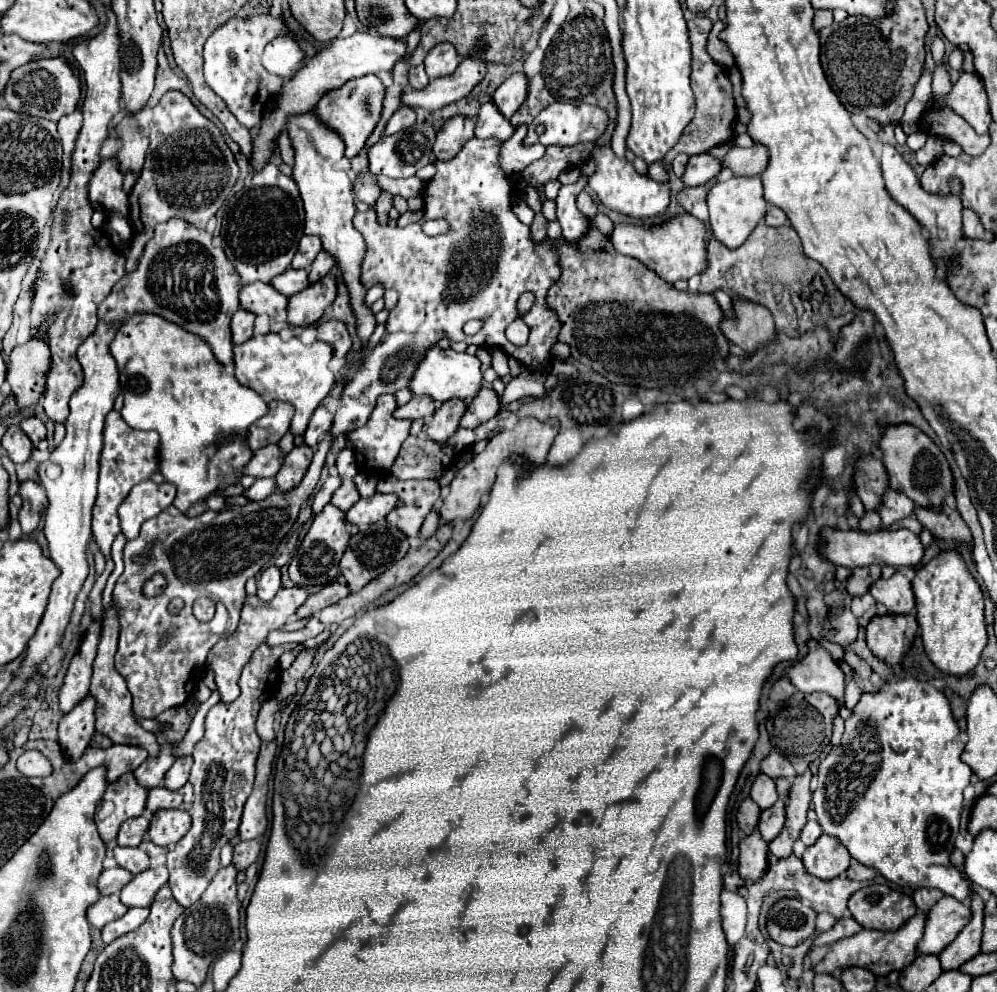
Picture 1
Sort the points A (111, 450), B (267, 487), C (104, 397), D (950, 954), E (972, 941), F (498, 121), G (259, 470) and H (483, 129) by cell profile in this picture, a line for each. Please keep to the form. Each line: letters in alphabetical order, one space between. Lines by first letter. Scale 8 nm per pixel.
A
B
C
D E
F H
G

